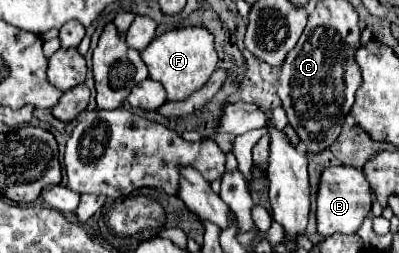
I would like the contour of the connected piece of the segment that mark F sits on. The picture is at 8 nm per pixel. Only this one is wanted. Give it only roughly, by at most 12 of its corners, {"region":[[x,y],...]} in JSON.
{"region":[[201,26],[161,34],[141,52],[169,100],[201,90],[217,68]]}

